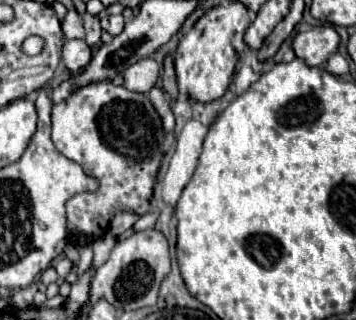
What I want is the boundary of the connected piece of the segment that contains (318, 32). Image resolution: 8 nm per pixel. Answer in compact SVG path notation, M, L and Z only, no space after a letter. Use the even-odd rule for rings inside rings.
M331 24L315 26L309 32L301 32L293 38L293 50L297 58L309 66L323 66L339 46L339 34Z

